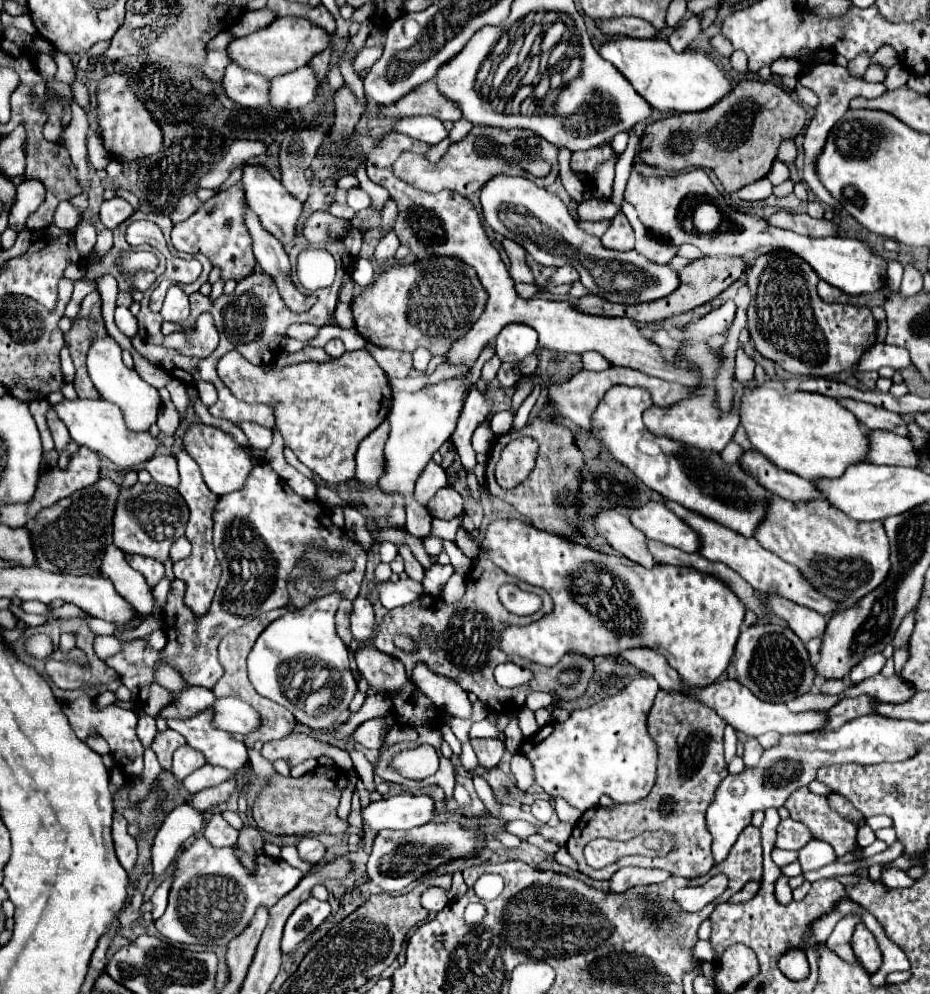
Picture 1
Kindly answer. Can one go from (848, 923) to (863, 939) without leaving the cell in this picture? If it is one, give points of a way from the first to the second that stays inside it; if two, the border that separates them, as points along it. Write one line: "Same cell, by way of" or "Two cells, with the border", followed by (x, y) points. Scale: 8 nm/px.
Two cells, with the border (859, 965), (858, 960), (855, 960), (849, 940), (851, 940), (851, 934), (858, 926), (858, 923), (862, 922)

